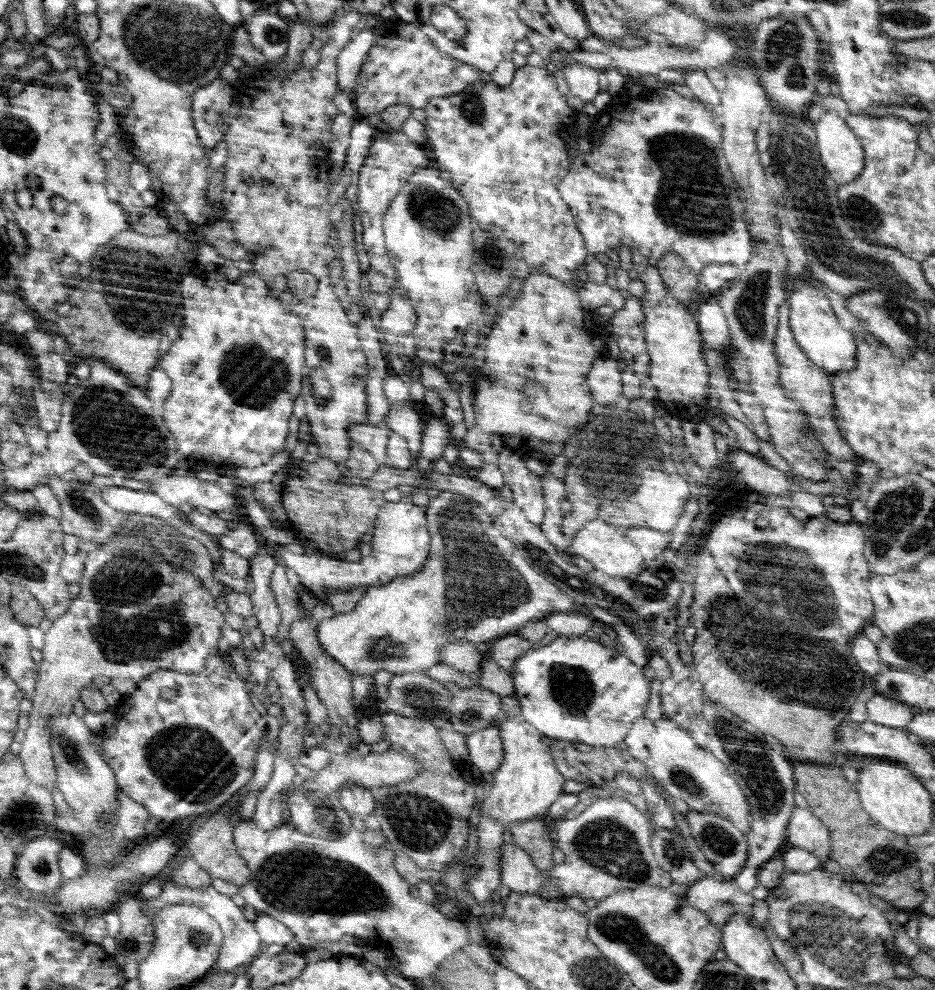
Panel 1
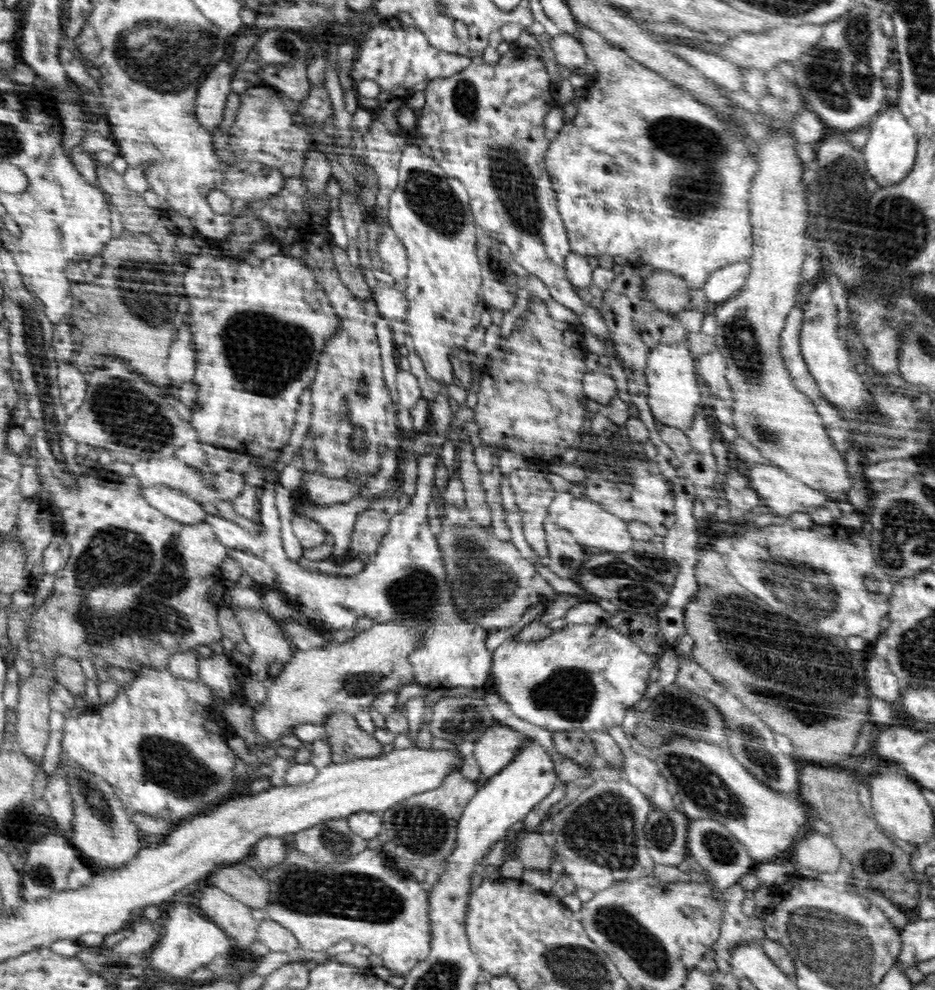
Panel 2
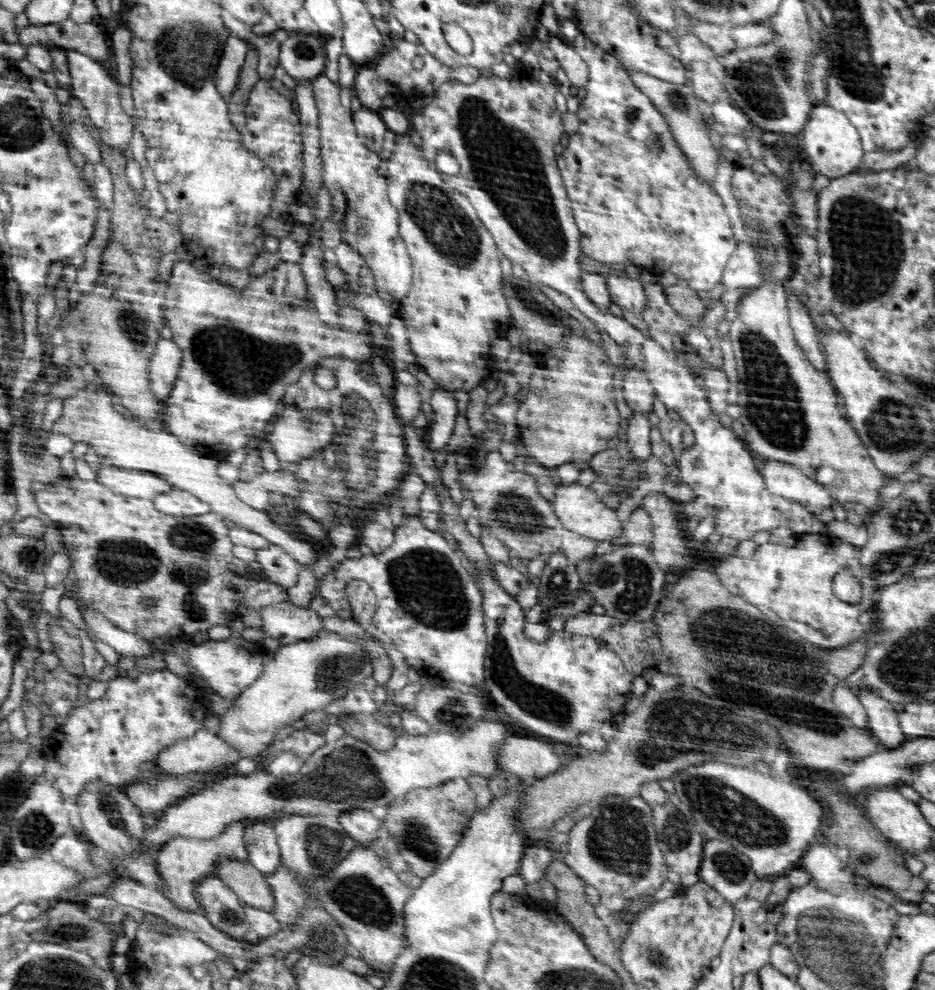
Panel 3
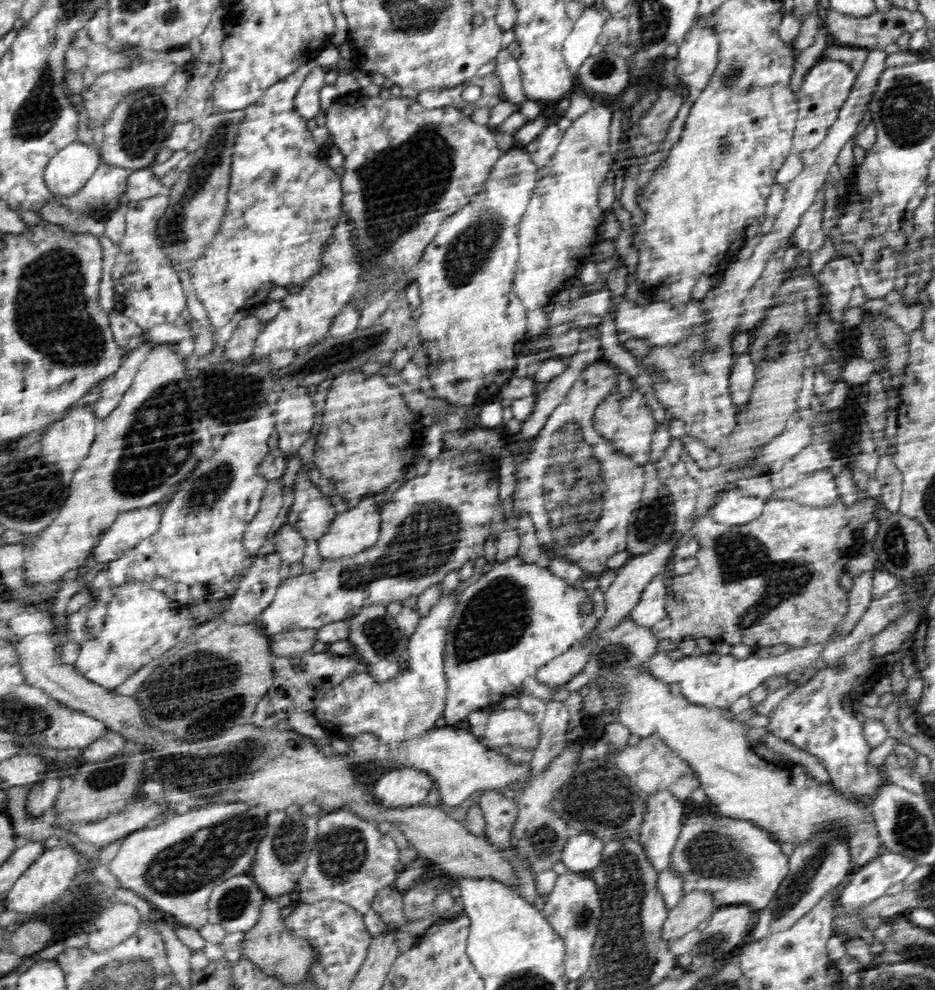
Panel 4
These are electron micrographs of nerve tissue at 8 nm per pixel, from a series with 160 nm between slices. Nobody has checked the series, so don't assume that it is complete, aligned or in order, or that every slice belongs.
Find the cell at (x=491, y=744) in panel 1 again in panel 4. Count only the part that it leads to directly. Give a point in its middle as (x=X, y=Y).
(x=409, y=787)

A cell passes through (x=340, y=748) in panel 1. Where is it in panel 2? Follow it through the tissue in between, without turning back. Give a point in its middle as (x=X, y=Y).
(x=351, y=743)

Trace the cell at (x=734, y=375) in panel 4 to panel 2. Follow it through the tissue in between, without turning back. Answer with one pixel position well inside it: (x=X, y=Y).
(x=182, y=364)

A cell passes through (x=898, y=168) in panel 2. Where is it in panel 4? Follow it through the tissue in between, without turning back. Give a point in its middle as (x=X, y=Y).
(x=73, y=164)

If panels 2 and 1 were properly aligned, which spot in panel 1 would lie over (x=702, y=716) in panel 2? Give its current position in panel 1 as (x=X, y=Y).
(x=699, y=725)

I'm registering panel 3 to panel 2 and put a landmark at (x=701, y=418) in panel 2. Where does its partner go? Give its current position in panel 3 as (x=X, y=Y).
(x=719, y=415)

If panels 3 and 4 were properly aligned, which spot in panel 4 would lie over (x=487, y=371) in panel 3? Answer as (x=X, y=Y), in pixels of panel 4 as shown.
(x=448, y=387)

